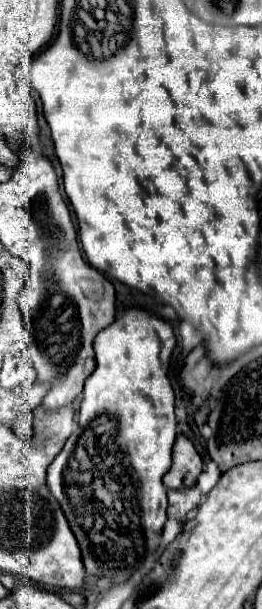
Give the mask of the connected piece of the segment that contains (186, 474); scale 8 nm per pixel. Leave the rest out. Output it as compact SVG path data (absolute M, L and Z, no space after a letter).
M178 434L172 448L172 468L164 476L164 486L188 488L190 484L196 482L200 472L202 472L202 458L198 456L194 444L184 434Z

